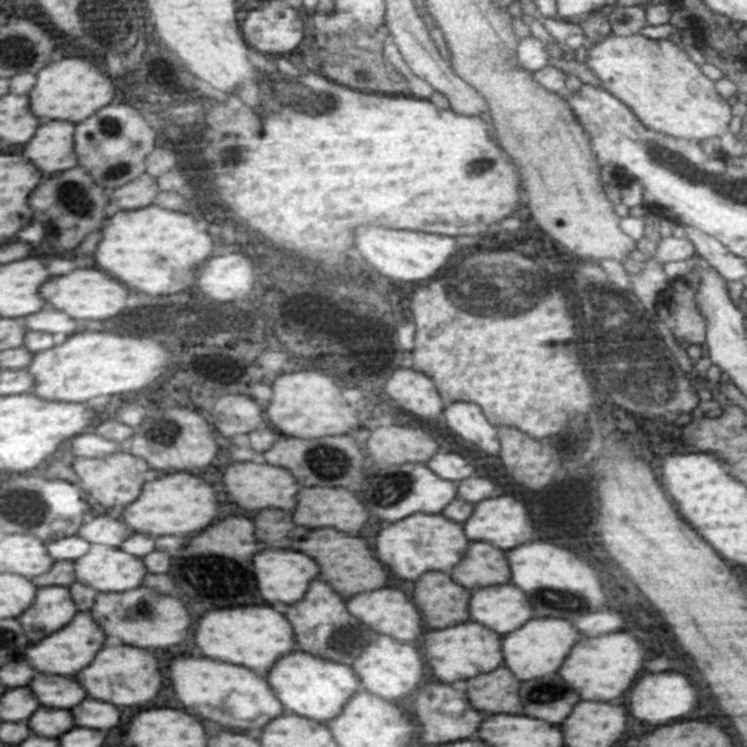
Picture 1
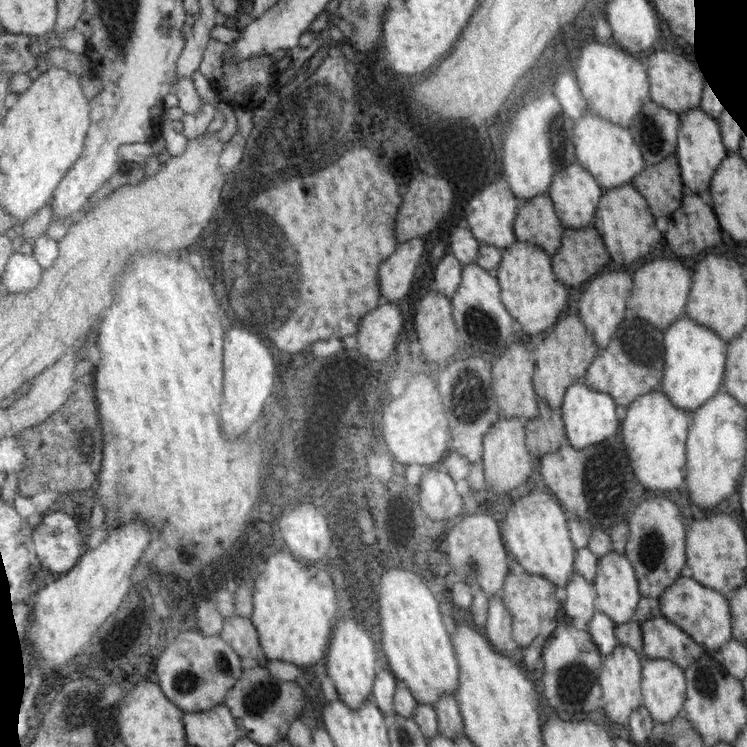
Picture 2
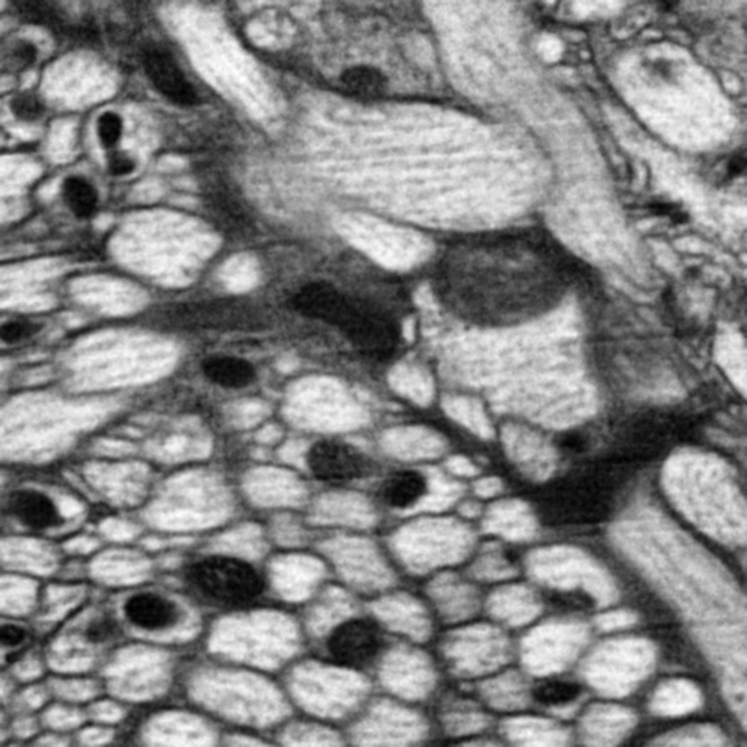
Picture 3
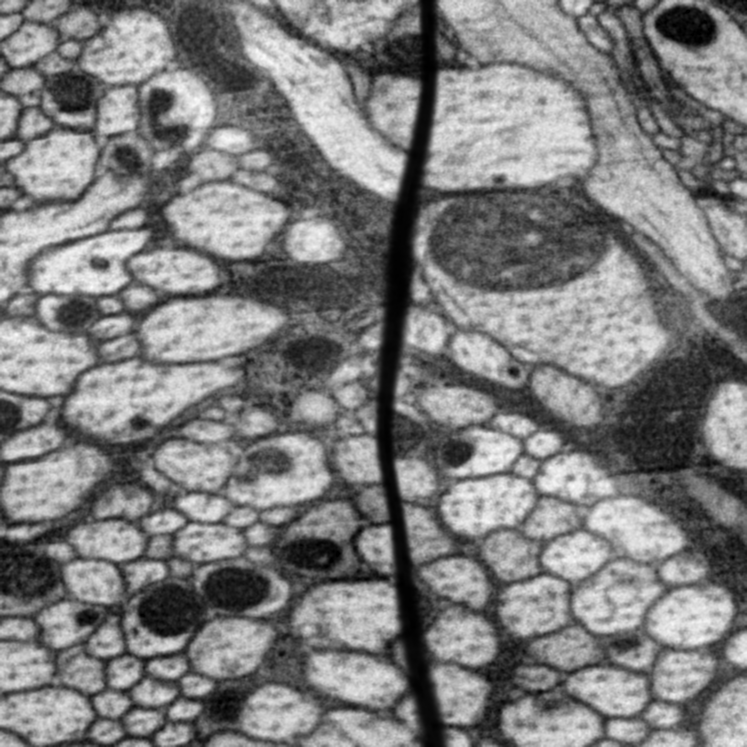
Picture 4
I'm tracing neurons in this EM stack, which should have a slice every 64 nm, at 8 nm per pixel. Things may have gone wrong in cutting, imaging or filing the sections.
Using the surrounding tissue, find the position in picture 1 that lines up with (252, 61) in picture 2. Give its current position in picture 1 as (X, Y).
(704, 317)

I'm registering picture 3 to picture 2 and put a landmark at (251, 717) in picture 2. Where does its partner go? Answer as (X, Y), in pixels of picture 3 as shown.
(61, 185)

